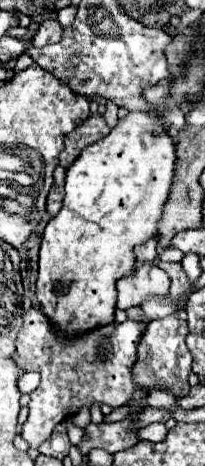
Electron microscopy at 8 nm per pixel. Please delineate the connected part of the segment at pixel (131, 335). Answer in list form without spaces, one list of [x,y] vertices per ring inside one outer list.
[[[170,295],[148,296],[140,308],[146,316],[144,322],[112,322],[106,326],[98,326],[74,338],[66,338],[58,334],[48,316],[30,308],[24,314],[24,326],[16,338],[16,364],[24,370],[36,370],[42,374],[40,386],[30,394],[30,414],[26,424],[22,426],[22,438],[30,444],[30,448],[38,448],[42,442],[50,438],[50,432],[56,424],[66,420],[66,416],[74,416],[80,408],[90,406],[92,402],[110,404],[112,408],[124,406],[134,390],[132,382],[132,366],[136,362],[136,346],[146,330],[146,322],[152,318],[166,318],[185,306],[186,300],[175,300]]]

